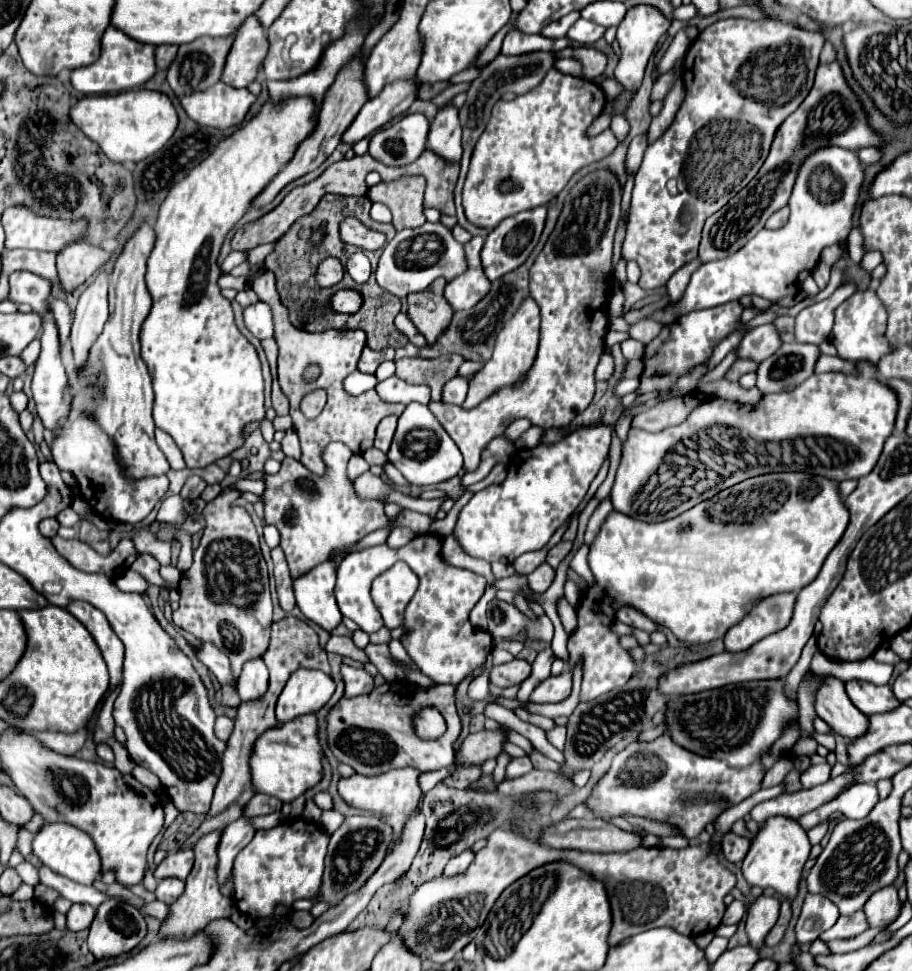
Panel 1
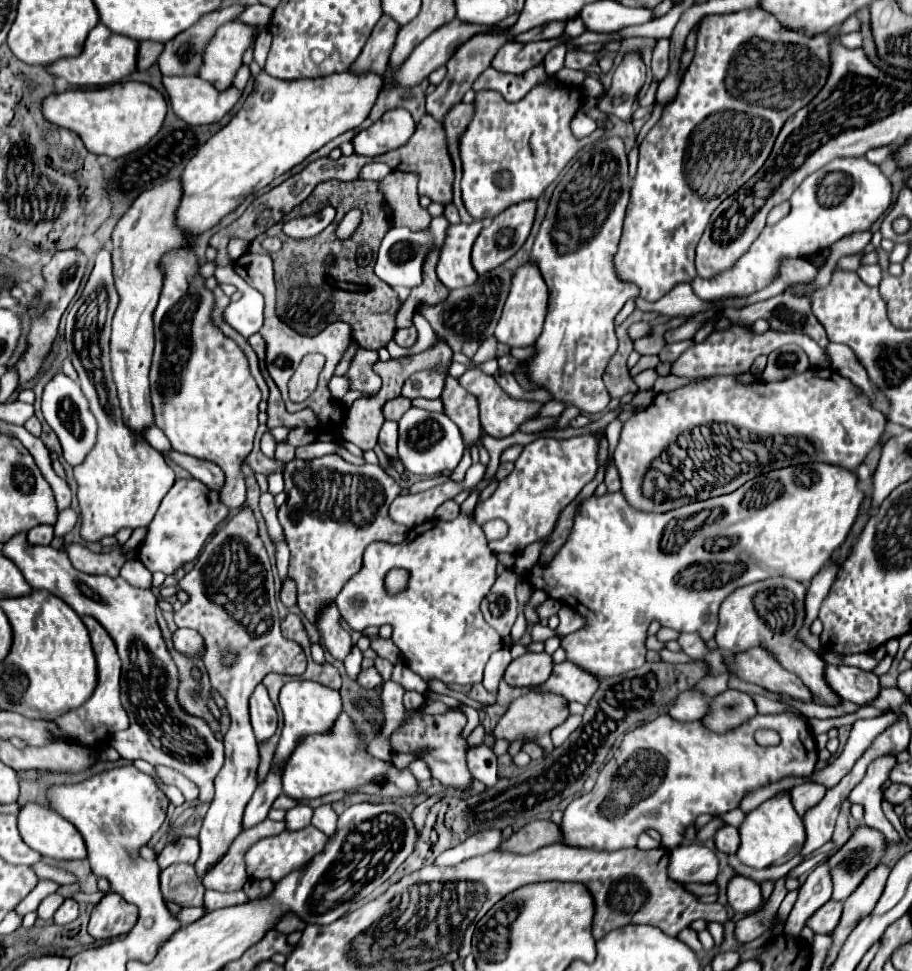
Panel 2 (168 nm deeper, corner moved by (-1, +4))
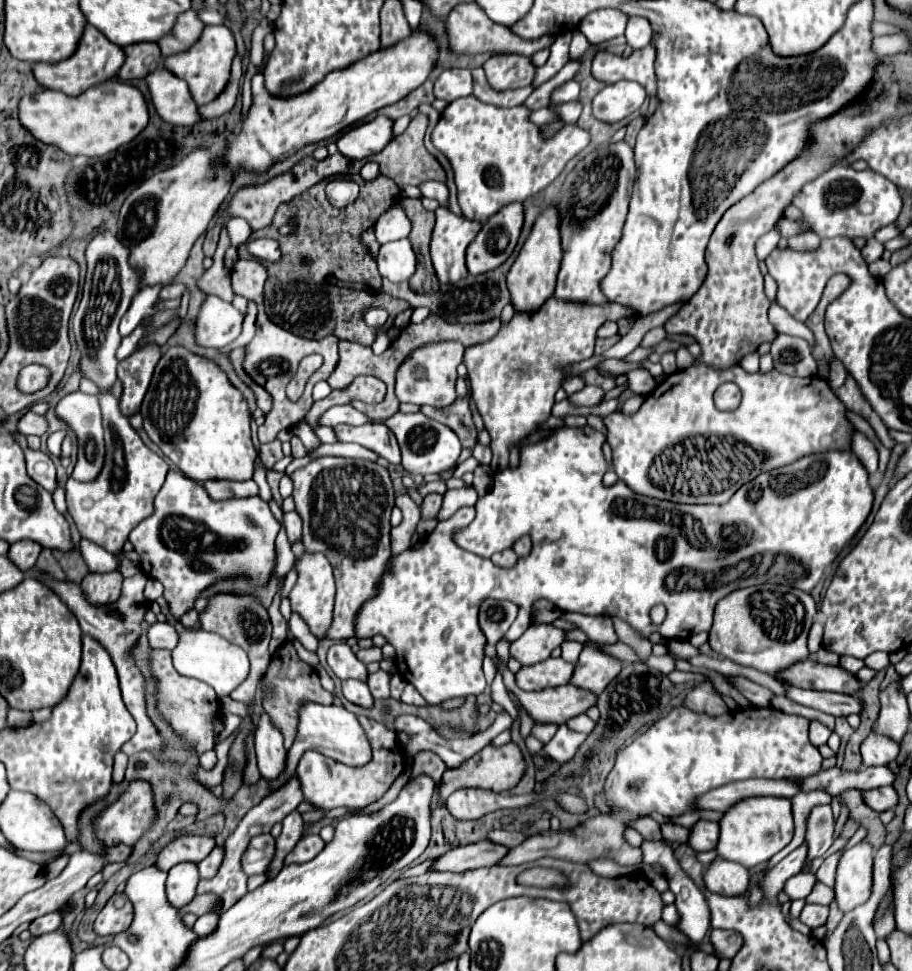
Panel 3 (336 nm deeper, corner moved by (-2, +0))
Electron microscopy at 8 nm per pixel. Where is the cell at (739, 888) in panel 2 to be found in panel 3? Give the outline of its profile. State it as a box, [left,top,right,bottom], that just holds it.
[705,859,749,897]

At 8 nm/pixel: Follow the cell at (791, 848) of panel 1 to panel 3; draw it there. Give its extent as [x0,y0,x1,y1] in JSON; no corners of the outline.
[719,799,793,869]

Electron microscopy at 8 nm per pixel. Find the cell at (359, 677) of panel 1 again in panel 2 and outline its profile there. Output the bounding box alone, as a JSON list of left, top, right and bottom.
[358,667,382,689]

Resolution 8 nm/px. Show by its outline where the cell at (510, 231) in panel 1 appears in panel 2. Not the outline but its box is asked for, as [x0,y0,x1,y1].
[472,201,536,275]

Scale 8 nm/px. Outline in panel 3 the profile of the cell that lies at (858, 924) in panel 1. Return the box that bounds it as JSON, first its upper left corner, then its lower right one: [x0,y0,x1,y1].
[801,905,829,929]

